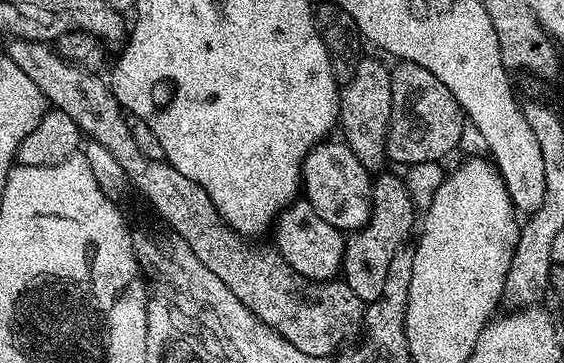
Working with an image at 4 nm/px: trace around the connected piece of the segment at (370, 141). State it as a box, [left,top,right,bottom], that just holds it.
[339,57,391,172]

